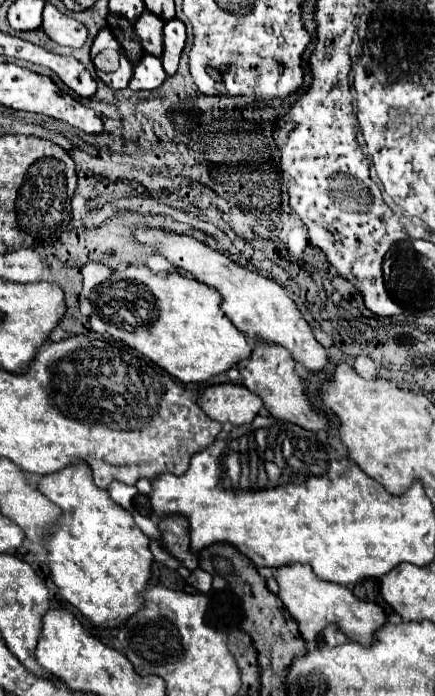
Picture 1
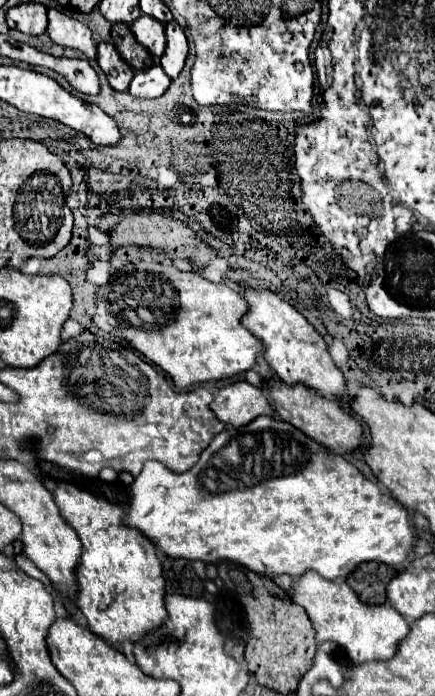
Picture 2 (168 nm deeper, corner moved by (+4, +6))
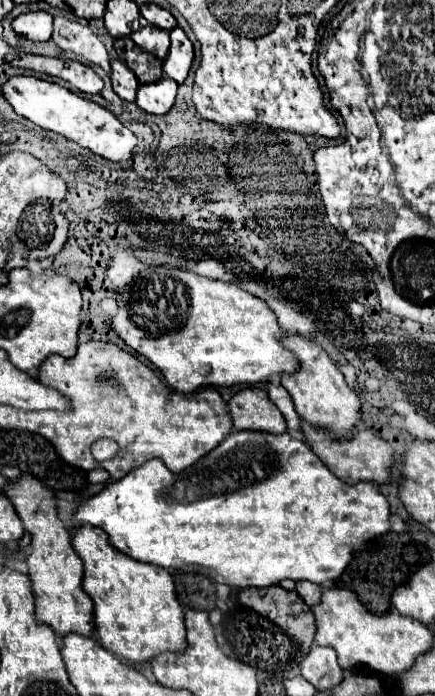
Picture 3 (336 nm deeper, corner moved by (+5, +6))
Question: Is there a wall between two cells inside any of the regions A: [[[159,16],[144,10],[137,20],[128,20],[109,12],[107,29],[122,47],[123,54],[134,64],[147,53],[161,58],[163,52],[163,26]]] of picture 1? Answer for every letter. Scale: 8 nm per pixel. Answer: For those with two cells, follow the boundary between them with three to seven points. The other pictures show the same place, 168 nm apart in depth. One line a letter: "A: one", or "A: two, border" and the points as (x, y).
A: two, border (133, 21), (133, 28), (139, 44), (145, 52)

